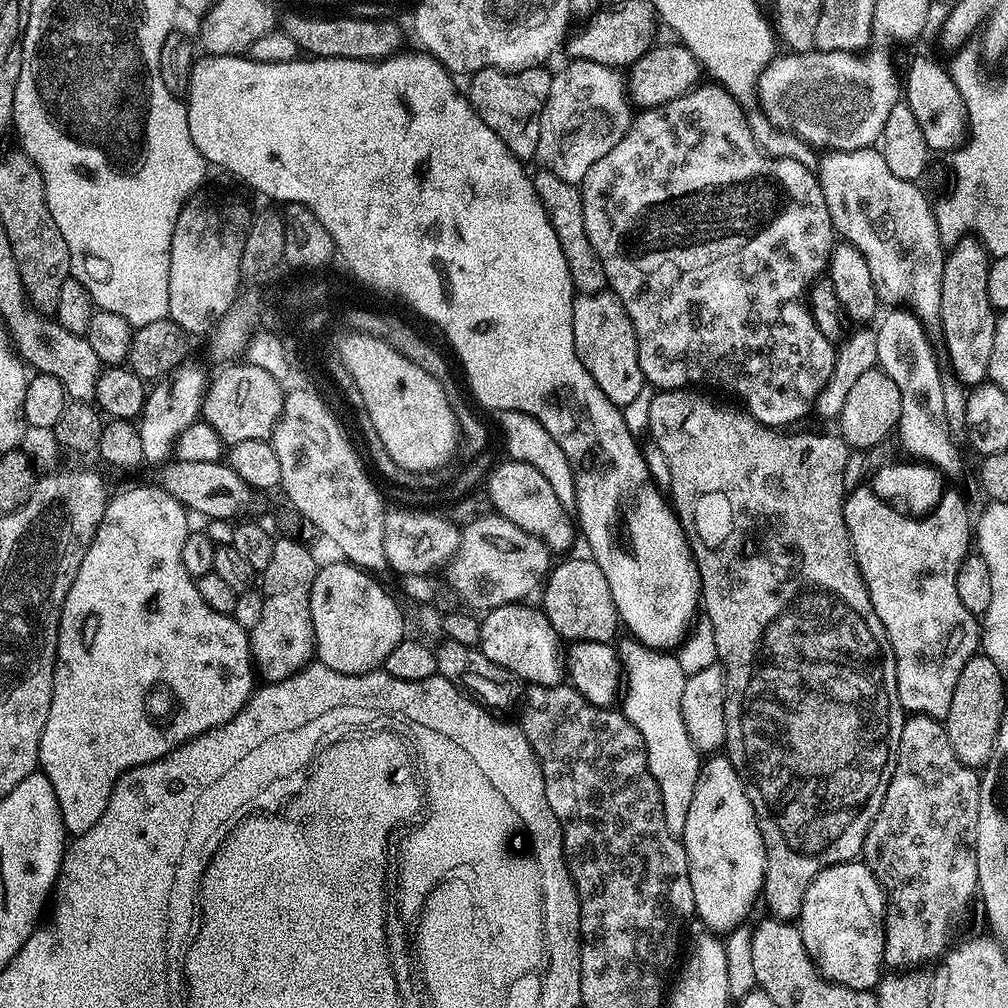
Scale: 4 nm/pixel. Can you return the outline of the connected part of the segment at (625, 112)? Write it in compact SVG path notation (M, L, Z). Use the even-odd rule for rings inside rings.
M571 59L562 73L553 76L550 82L535 159L541 160L547 171L558 174L562 182L579 186L584 183L590 166L626 135L633 119L626 86L617 69L589 60Z

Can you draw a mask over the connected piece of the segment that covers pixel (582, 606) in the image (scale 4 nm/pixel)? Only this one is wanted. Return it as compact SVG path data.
M564 560L557 568L555 565L542 585L543 592L543 612L561 641L612 644L617 639L616 631L622 628L620 615L614 606L614 594L610 594L606 574L602 574L595 560Z

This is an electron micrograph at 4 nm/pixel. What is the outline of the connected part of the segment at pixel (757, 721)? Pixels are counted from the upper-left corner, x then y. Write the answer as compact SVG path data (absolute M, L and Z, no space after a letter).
M691 387L657 391L650 402L648 432L668 463L668 480L672 483L670 503L680 519L680 525L684 527L685 537L690 538L692 557L696 560L700 575L702 612L710 626L714 626L714 646L724 669L724 680L728 683L728 697L724 703L726 738L723 751L742 778L764 839L768 864L764 868L762 904L772 911L769 913L775 919L792 922L800 915L808 883L823 868L855 861L859 857L856 855L864 852L864 838L882 806L886 786L890 786L890 778L894 774L906 713L898 698L896 659L886 630L878 614L874 614L874 606L856 564L856 555L852 552L844 521L844 467L850 455L848 445L838 434L819 436L816 432L769 428L767 424L755 420L743 407L727 408L700 392L703 391Z

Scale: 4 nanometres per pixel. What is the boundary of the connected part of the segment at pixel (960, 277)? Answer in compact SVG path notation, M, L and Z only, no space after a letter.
M965 234L947 249L942 274L940 332L948 351L947 367L965 386L985 383L990 346L994 344L997 313L987 297L987 272L990 253L975 235Z

